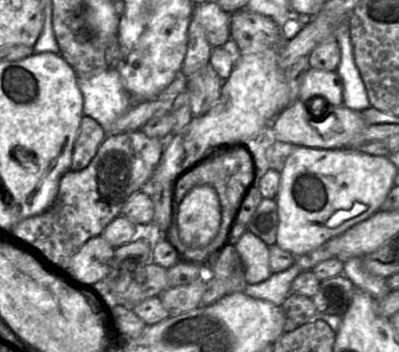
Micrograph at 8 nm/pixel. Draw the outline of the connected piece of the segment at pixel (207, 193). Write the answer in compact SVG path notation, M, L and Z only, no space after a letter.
M210 185L190 189L178 206L177 234L191 249L200 249L216 235L221 221L221 207L216 190Z

